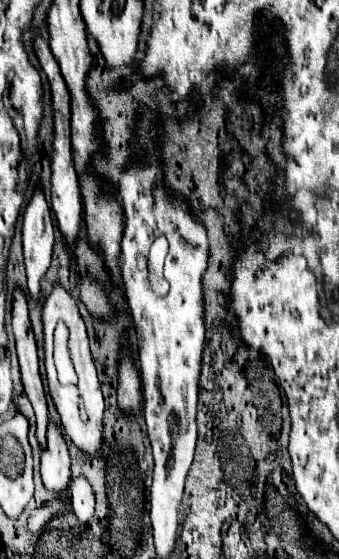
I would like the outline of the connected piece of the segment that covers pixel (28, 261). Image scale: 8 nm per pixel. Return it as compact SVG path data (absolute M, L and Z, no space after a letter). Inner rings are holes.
M37 186L23 210L21 222L21 238L23 238L23 256L27 268L29 292L35 300L41 298L41 280L51 264L53 252L53 224L49 206L45 202L41 186Z

